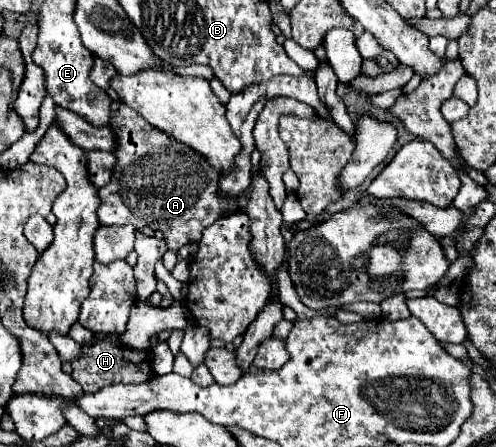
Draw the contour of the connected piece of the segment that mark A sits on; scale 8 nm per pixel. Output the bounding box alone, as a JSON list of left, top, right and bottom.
[98,105,236,253]

